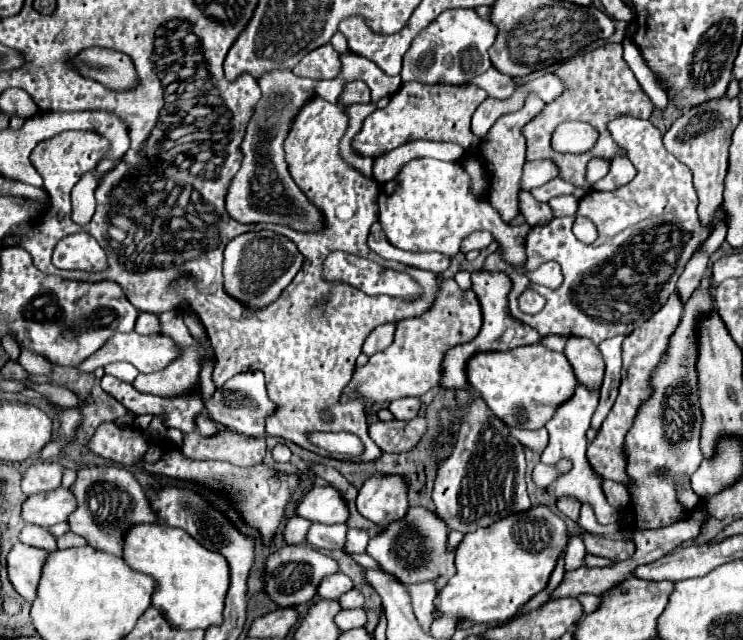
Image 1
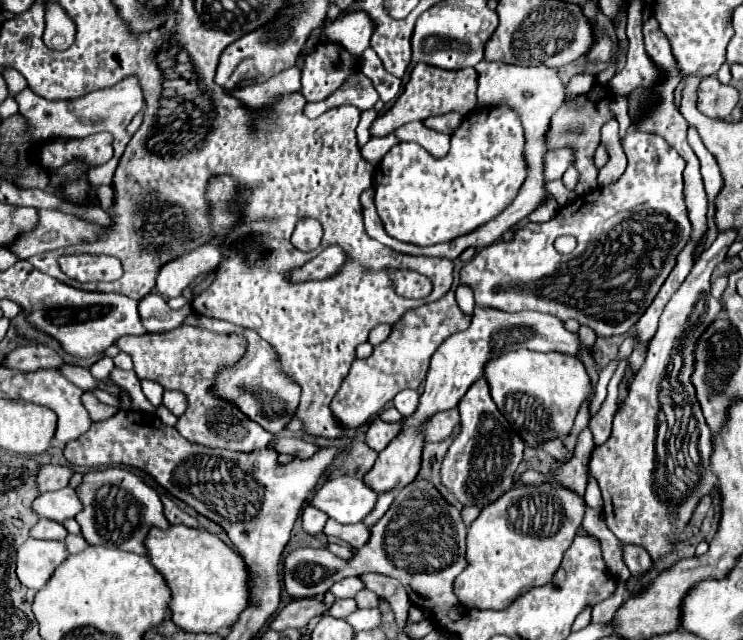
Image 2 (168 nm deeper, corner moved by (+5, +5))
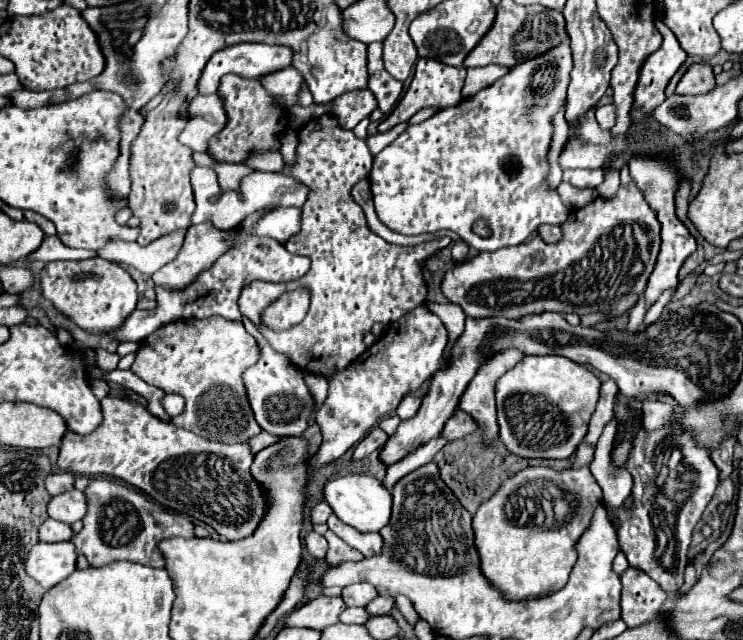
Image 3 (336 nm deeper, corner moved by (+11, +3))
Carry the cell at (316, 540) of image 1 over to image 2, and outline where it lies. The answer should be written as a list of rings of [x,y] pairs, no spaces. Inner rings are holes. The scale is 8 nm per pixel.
[[[328,519],[326,527],[324,527],[324,535],[334,535],[342,541],[346,541],[350,547],[364,547],[370,539],[370,527],[364,523],[356,523],[356,525],[342,525],[336,523],[334,519]]]

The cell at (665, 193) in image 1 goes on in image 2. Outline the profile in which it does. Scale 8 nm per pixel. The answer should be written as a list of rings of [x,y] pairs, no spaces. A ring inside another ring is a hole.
[[[634,127],[628,129],[626,137],[624,137],[624,153],[628,157],[628,167],[624,171],[624,175],[608,185],[608,187],[598,187],[596,191],[590,191],[586,195],[578,195],[572,203],[568,203],[566,207],[562,207],[558,211],[558,215],[546,223],[528,223],[526,227],[518,229],[512,237],[512,241],[496,241],[490,247],[480,249],[480,253],[474,255],[472,261],[468,261],[462,269],[460,269],[460,285],[468,285],[474,291],[474,299],[476,305],[480,307],[492,307],[492,309],[500,309],[500,311],[540,311],[540,313],[550,313],[560,317],[562,321],[566,319],[576,319],[580,325],[588,325],[596,331],[596,335],[604,335],[604,337],[612,337],[612,335],[624,335],[628,333],[636,321],[642,317],[642,313],[646,311],[646,307],[654,301],[656,293],[660,291],[662,283],[666,281],[668,273],[672,271],[674,263],[676,263],[676,255],[682,251],[682,247],[690,241],[690,221],[686,215],[686,207],[684,207],[684,195],[682,195],[682,171],[684,171],[684,159],[678,155],[678,151],[674,151],[666,141],[662,141],[658,135],[650,135],[650,133],[640,133]],[[562,233],[576,233],[576,241],[578,245],[584,245],[584,257],[582,257],[582,249],[574,249],[570,255],[560,255],[554,249],[554,241],[556,237],[560,237]]]

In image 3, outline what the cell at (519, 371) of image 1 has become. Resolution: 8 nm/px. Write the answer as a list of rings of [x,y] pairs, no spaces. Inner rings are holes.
[[[526,355],[496,381],[500,441],[526,459],[568,459],[584,439],[600,379],[584,365],[558,355]]]

